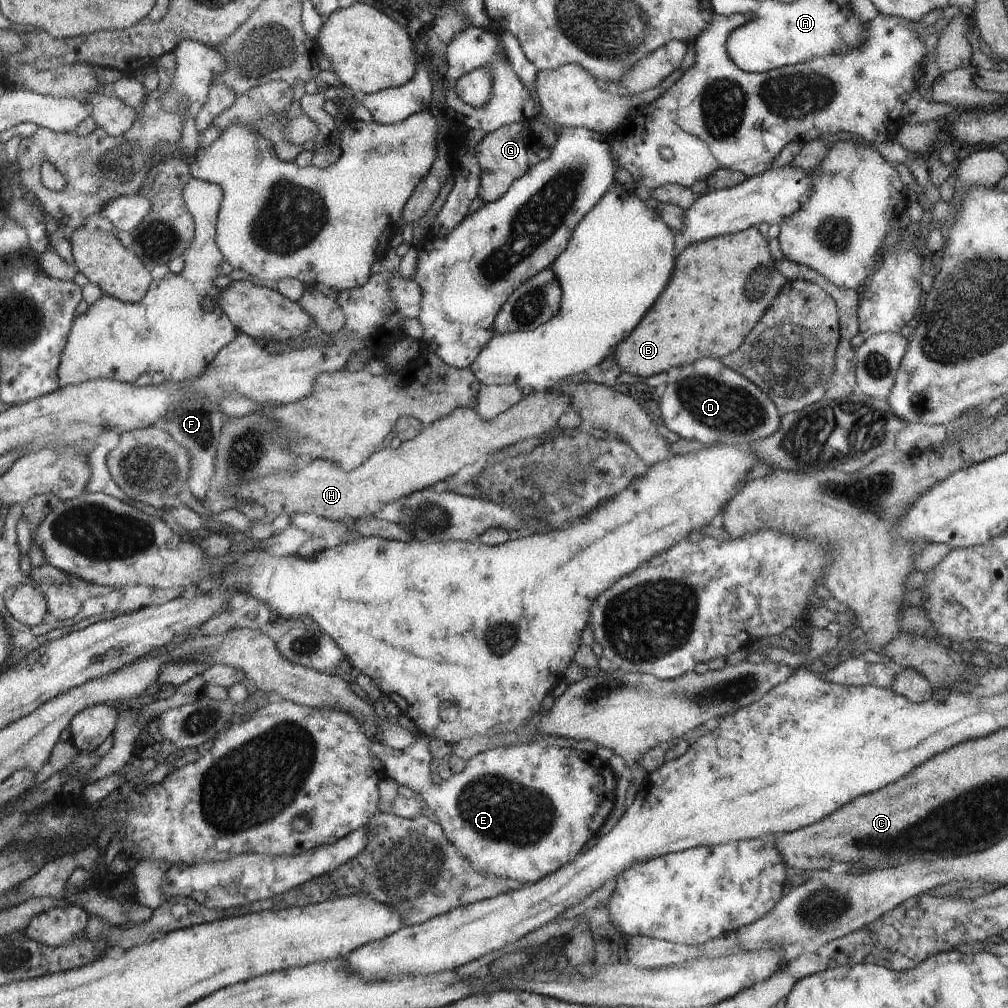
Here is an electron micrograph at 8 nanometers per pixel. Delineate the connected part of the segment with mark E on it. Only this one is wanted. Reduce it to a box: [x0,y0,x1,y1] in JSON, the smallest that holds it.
[370,740,618,885]

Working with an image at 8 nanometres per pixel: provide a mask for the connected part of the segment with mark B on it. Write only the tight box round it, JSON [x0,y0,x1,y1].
[612,227,789,378]

